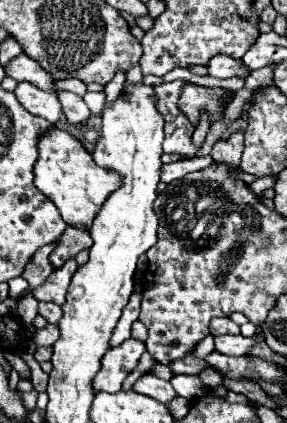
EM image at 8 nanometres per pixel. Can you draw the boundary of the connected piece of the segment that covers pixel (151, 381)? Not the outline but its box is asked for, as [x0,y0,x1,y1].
[133,373,177,403]

